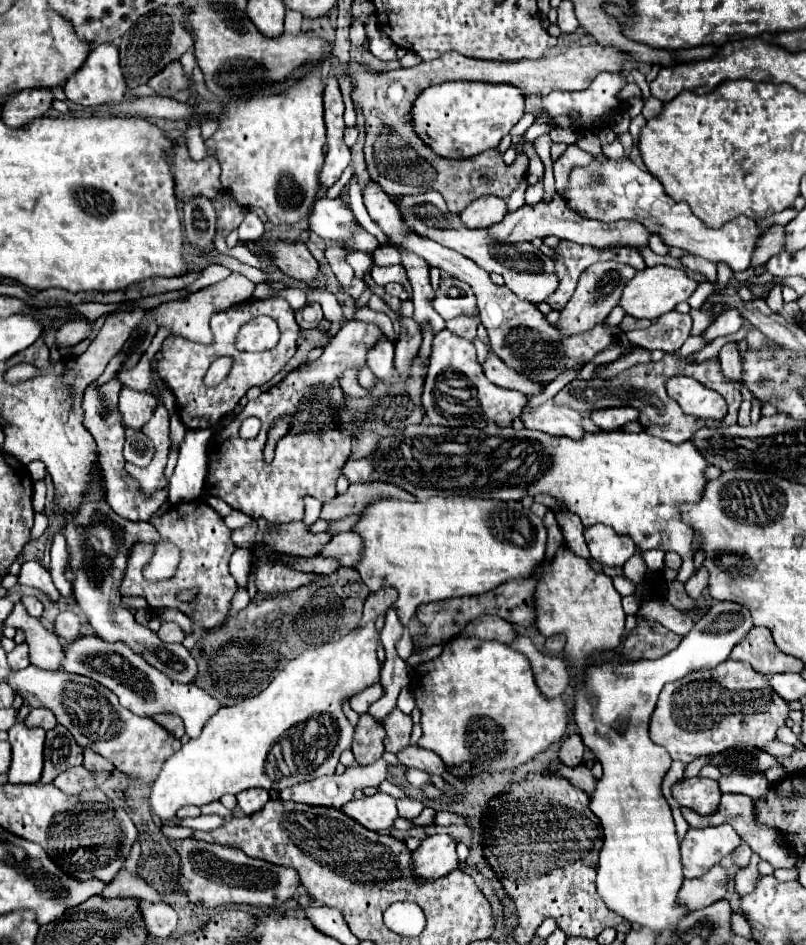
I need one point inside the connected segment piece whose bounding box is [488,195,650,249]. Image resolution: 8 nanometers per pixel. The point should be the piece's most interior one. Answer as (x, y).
(554, 218)

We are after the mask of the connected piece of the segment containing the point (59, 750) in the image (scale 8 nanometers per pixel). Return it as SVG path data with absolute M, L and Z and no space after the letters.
M56 725L46 731L46 751L44 751L44 773L42 783L52 783L54 777L70 767L82 765L82 747L74 741L66 727Z

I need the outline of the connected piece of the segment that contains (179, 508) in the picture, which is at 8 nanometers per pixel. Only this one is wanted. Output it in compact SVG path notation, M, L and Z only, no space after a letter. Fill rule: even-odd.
M190 501L190 505L176 505L170 507L162 517L152 517L150 523L158 529L162 541L176 543L180 549L180 563L176 567L176 573L172 579L164 581L148 581L142 575L144 565L154 557L154 545L134 545L130 553L130 565L126 571L126 577L122 581L122 595L132 597L144 597L150 605L150 609L162 609L162 607L176 607L182 613L186 613L190 619L198 621L202 627L212 629L224 623L230 599L236 593L236 581L228 573L228 561L234 553L236 545L230 539L230 529L224 525L222 517L204 501ZM184 589L198 589L196 597L192 601L180 601L178 595Z

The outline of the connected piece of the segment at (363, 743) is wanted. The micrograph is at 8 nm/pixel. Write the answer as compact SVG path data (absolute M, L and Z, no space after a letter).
M362 713L356 725L356 735L352 745L352 753L358 765L376 763L384 755L384 739L386 739L384 725L376 721L372 715Z

